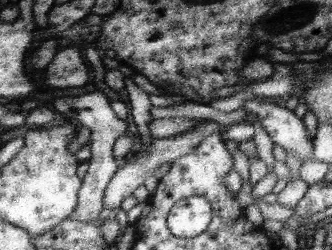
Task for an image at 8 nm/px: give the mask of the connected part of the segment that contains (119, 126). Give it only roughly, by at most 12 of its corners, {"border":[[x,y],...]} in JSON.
{"border":[[100,91],[50,105],[90,129],[88,173],[70,218],[90,223],[120,165],[115,141],[129,128]]}

